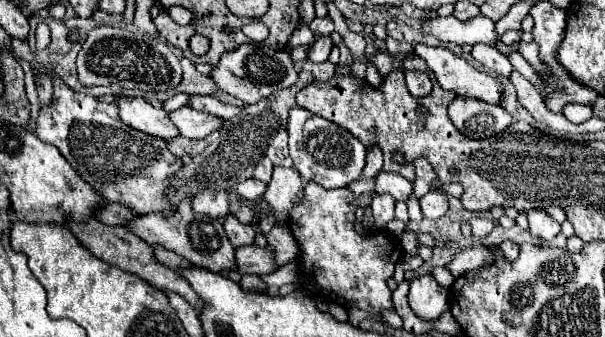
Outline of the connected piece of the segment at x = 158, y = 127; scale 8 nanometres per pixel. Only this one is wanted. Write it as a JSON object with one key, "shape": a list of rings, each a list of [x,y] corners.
{"shape":[[[116,97],[114,101],[120,109],[120,119],[130,125],[132,129],[144,131],[148,135],[172,139],[176,137],[176,127],[172,121],[168,121],[168,113],[164,109],[158,109],[150,105],[142,97]]]}

